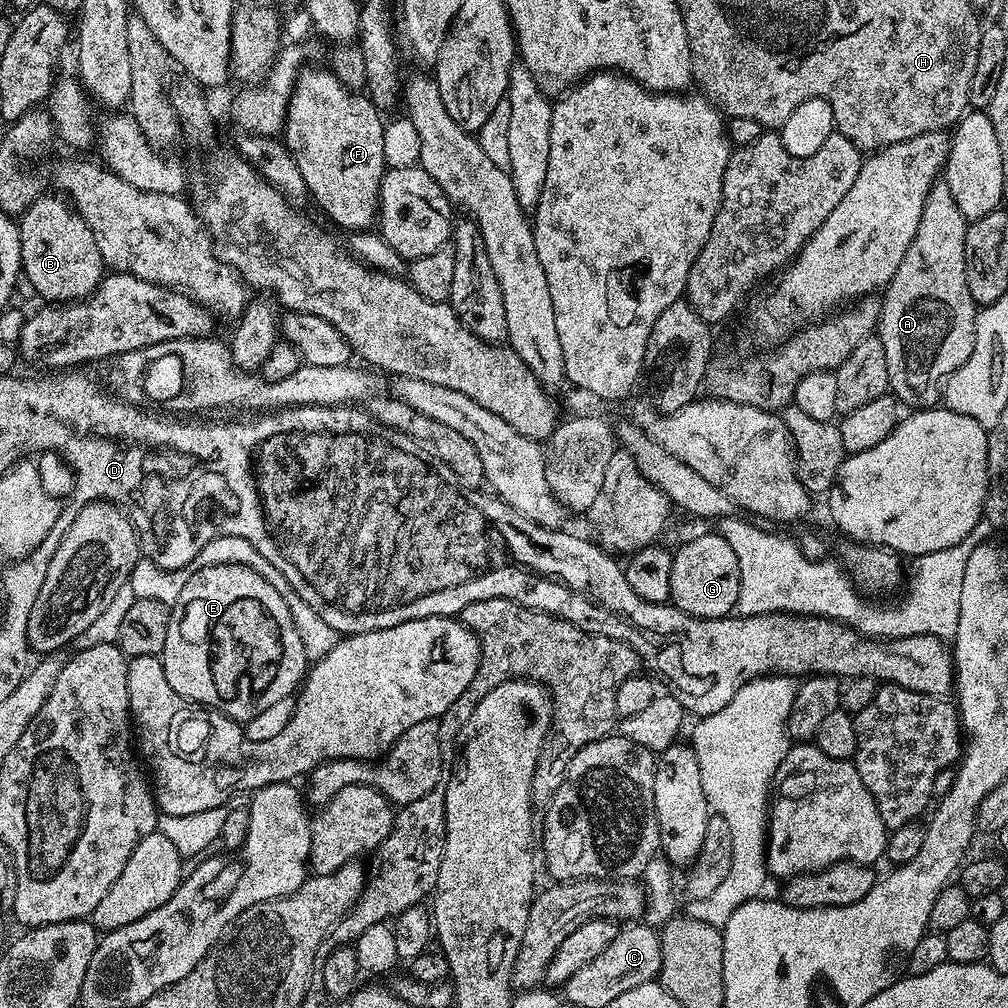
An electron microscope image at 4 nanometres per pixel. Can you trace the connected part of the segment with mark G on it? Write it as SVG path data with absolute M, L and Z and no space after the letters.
M719 534L696 536L693 540L686 541L680 549L675 549L670 570L670 594L672 595L671 603L678 610L699 620L720 620L736 607L739 581L738 558L735 557L734 550L730 550L730 544L724 540L723 536Z

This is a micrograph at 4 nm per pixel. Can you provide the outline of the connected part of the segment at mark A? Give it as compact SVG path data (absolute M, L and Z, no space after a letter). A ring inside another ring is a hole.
M943 182L933 184L924 203L918 234L914 234L914 242L910 242L910 250L906 250L906 258L902 258L902 266L898 266L894 278L882 292L878 335L886 354L888 386L891 395L901 405L909 404L912 410L937 407L942 400L944 384L956 373L957 368L964 365L974 350L978 305L970 298L970 290L966 286L964 259L968 225L969 221L965 220L962 210L958 210L954 203L950 186Z

